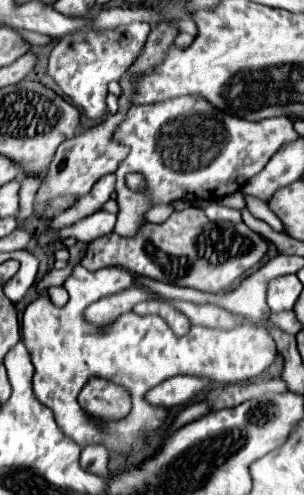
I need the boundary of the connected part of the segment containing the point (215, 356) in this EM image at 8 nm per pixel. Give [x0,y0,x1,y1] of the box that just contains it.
[22,264,278,458]

